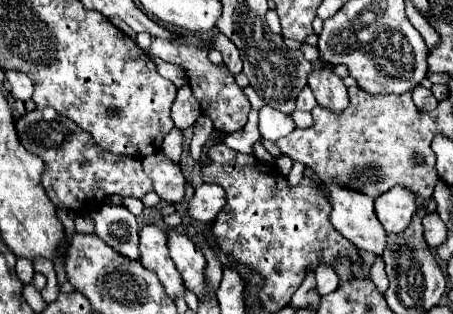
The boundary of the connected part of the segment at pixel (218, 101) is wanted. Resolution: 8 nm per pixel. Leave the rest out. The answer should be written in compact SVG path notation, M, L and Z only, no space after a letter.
M189 35L189 45L173 45L173 43L165 43L163 39L153 39L151 41L151 55L153 57L159 57L167 63L173 63L173 65L181 65L185 69L185 75L189 77L189 85L193 89L193 95L197 97L197 101L201 103L201 111L203 115L211 117L213 121L214 129L221 131L225 135L231 135L235 131L241 131L247 123L247 113L251 111L251 105L243 93L243 89L235 83L233 75L227 71L225 65L213 65L209 59L207 59L207 53L197 49L199 45L199 37L193 37Z

